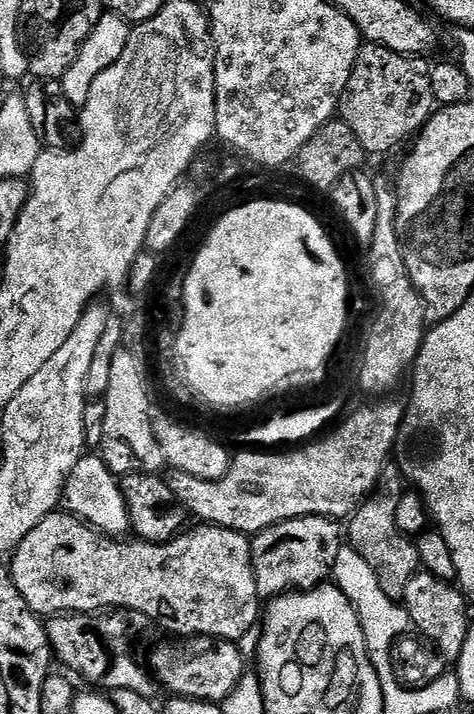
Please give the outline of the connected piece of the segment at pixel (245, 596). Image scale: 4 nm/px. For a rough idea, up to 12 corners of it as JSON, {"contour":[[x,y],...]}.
{"contour":[[67,510],[10,556],[41,618],[140,612],[240,642],[252,549],[113,538]]}

